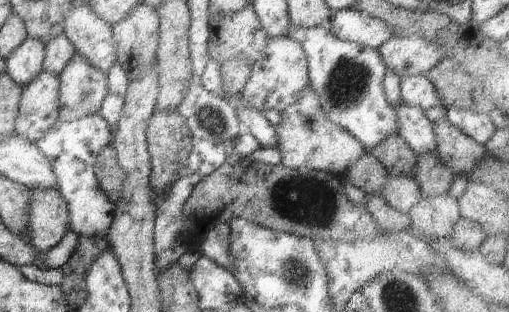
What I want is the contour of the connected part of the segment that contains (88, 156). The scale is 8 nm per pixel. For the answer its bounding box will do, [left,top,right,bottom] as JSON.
[36,113,116,238]

